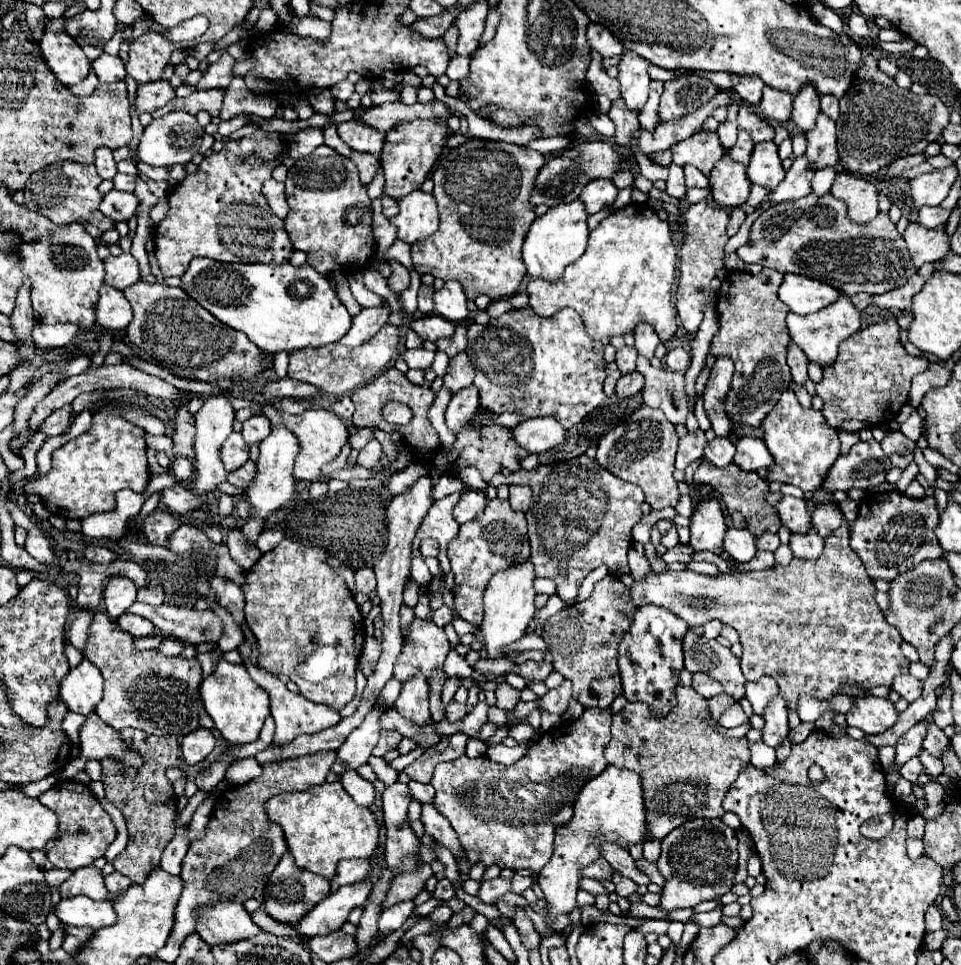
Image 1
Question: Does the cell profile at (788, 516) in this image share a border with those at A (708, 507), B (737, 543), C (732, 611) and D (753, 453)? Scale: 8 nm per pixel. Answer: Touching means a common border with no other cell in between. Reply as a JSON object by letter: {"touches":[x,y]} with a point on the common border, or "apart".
{"A":"apart","B":"apart","C":"apart","D":"apart"}

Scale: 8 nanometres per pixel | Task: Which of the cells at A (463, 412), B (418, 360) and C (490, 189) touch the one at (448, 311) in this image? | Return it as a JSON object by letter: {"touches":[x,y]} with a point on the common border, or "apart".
{"A":"apart","B":"apart","C":{"touches":[461,286]}}

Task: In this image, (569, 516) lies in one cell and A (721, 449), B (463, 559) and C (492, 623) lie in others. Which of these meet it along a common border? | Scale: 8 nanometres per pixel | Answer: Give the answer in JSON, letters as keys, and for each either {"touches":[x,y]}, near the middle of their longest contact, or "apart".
{"A":"apart","B":{"touches":[527,537]},"C":{"touches":[533,568]}}

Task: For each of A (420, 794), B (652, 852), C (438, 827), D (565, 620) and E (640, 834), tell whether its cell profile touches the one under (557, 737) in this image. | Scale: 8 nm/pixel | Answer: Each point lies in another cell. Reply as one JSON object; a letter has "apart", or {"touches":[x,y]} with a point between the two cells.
{"A":{"touches":[434,791]},"B":"apart","C":{"touches":[451,826]},"D":{"touches":[598,708]},"E":{"touches":[571,818]}}

